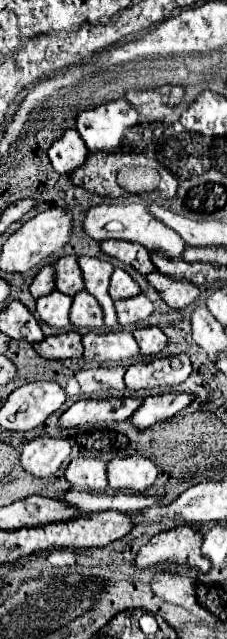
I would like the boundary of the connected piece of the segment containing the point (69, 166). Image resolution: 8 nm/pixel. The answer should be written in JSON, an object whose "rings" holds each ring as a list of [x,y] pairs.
{"rings":[[[66,131],[64,137],[60,137],[50,149],[48,157],[56,173],[60,175],[70,175],[76,171],[76,167],[82,167],[84,161],[88,159],[88,147],[80,139],[78,131]]]}

